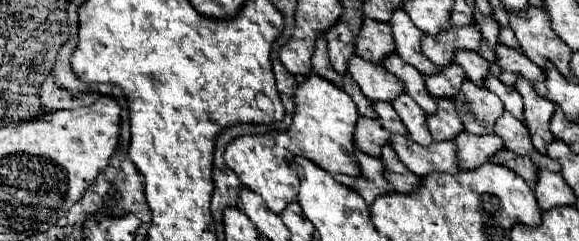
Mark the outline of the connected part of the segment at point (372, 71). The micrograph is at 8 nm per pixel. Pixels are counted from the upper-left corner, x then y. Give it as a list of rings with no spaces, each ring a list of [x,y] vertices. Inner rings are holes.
[[[353,55],[349,61],[349,75],[359,83],[363,95],[369,101],[387,101],[391,103],[395,97],[405,93],[405,85],[393,73],[389,73],[381,65],[373,65]]]

